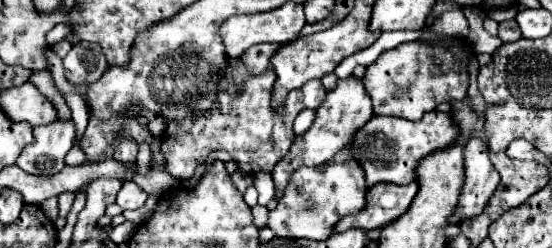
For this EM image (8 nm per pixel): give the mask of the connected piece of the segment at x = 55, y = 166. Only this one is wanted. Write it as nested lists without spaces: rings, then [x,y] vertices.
[[[73,121],[49,123],[33,129],[35,149],[23,149],[17,165],[31,175],[55,175],[65,167],[65,155],[75,143]]]

